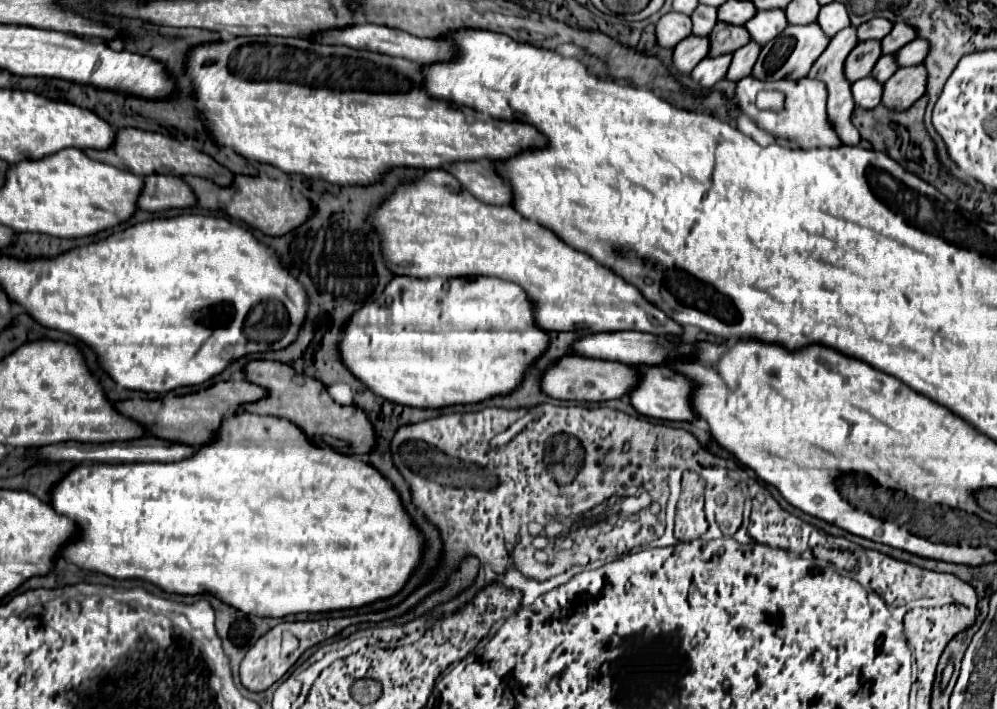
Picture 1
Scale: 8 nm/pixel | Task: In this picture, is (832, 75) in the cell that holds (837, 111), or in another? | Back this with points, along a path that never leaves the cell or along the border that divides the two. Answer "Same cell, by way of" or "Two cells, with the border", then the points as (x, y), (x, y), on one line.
Same cell, by way of (834, 94)

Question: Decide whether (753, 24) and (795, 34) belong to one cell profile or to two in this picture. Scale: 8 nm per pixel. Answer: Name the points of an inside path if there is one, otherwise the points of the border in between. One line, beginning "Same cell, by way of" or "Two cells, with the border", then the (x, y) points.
Two cells, with the border (763, 46), (782, 33), (789, 24)

